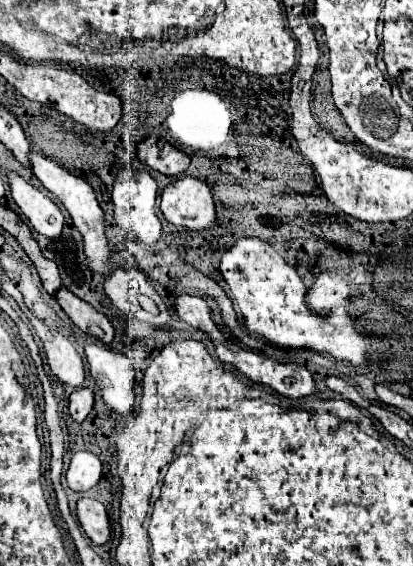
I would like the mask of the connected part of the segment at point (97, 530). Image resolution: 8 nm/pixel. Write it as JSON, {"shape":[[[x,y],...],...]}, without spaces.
{"shape":[[[82,497],[78,501],[78,509],[76,509],[78,521],[82,525],[82,529],[86,531],[86,535],[90,537],[92,543],[102,545],[108,541],[110,537],[110,523],[108,523],[108,513],[106,507],[90,497]]]}

